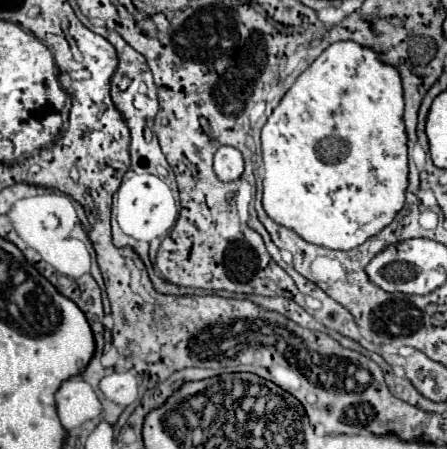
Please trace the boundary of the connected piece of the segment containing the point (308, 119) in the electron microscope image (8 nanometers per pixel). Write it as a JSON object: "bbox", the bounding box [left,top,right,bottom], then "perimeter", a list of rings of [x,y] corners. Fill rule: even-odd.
{"bbox":[262,41,408,251],"perimeter":[[[338,41],[324,49],[288,89],[262,127],[262,205],[268,217],[290,227],[308,243],[340,251],[350,251],[388,227],[404,207],[408,189],[408,135],[402,113],[400,73],[380,61],[372,47]]]}

